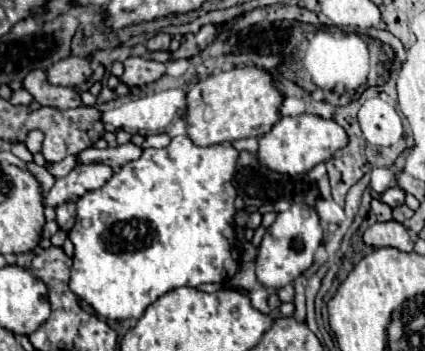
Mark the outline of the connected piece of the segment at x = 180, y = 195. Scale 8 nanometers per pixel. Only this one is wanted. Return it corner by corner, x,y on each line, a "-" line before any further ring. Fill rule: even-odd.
175,136
171,138
169,146
155,150
155,148
147,148
143,150
139,160
127,162
125,166
121,166
121,170
117,170
107,182
105,186
101,186
99,190
91,190
91,194
85,194
83,198
79,198
77,202
77,222
75,226
69,230
69,240
75,244
75,256
73,256
73,266
71,266
71,282
69,288
87,304
91,304
95,308
97,314
111,318
111,320
127,320
127,318
141,318
143,312
147,310
147,306
151,306
159,296
179,288
179,286
199,286
205,282
229,282
237,270
239,270
239,246
237,246
237,238
235,238
235,188
231,184
233,174
235,174
235,162
239,158
239,152
231,146
231,144
215,144
215,146
197,146
189,136

